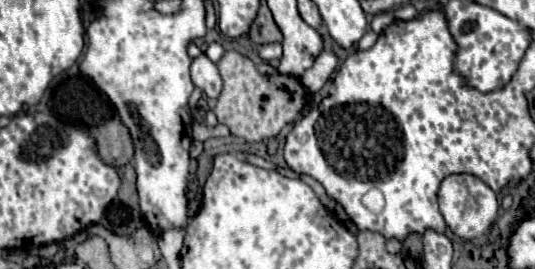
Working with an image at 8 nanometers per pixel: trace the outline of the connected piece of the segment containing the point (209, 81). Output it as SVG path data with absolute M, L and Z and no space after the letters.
M205 54L197 56L191 62L191 80L193 84L205 92L209 98L217 98L221 94L223 88L223 80L219 76L219 70L215 66L215 62L211 62Z

